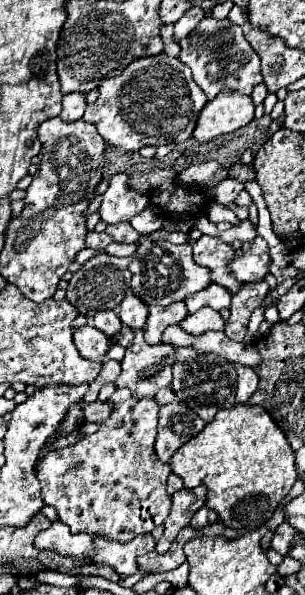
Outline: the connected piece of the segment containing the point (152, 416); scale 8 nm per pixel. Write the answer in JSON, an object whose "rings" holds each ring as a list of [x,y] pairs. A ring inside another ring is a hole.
{"rings":[[[116,389],[110,397],[116,405],[112,417],[102,423],[100,431],[84,437],[74,447],[48,451],[38,467],[36,477],[42,485],[42,499],[58,511],[62,523],[70,527],[72,533],[92,533],[104,535],[118,541],[134,539],[142,533],[152,533],[154,527],[162,525],[170,513],[172,497],[166,495],[166,479],[172,473],[168,463],[160,463],[154,453],[156,425],[158,425],[158,405],[154,399],[134,399],[128,389]]]}

